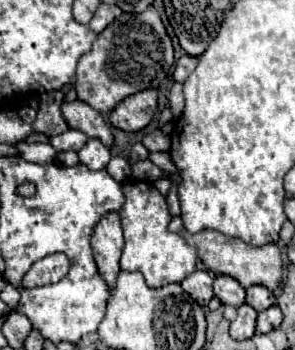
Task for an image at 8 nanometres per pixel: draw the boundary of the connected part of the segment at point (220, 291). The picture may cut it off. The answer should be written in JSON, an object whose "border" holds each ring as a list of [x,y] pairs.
{"border":[[[219,274],[213,282],[213,292],[223,304],[231,304],[235,308],[245,304],[245,288],[231,276]]]}

